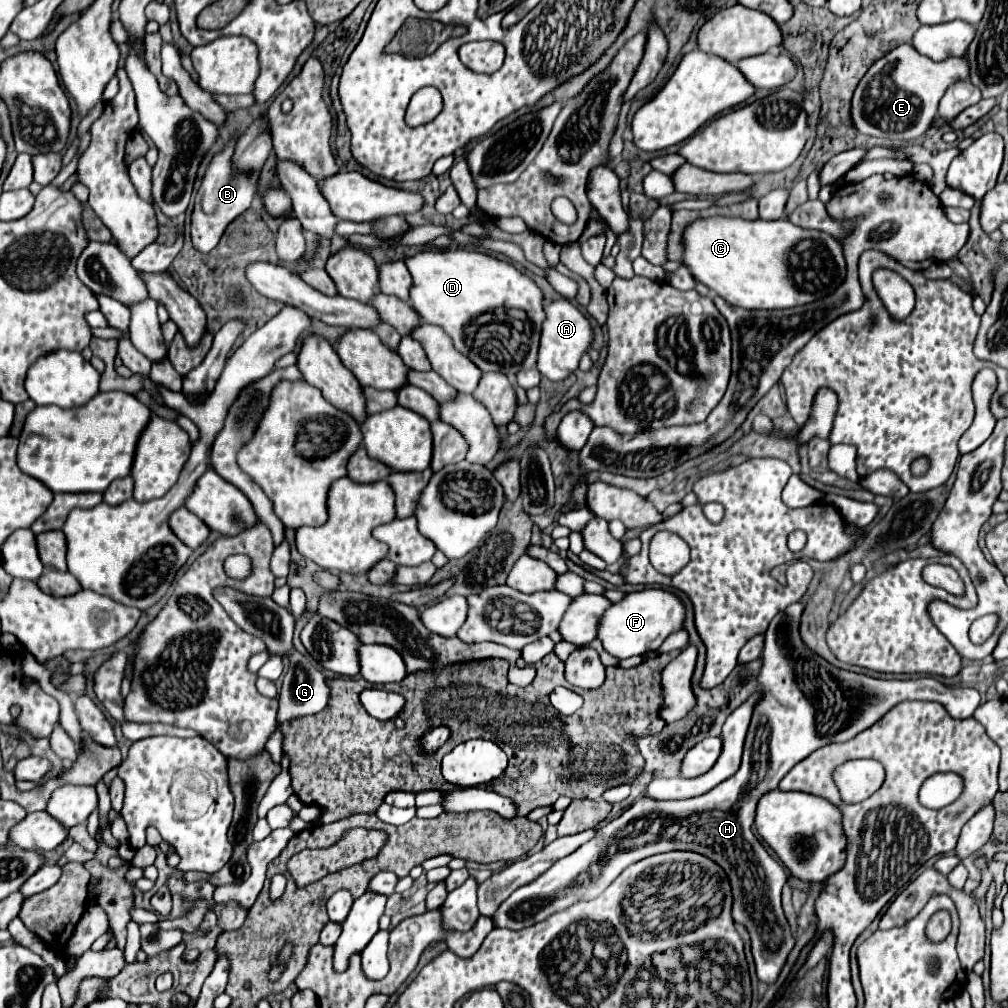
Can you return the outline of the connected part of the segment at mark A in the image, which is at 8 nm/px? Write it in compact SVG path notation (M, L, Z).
M567 299L553 301L551 305L545 307L545 313L547 313L547 319L543 323L537 369L541 371L543 377L547 377L551 381L561 381L561 379L569 377L579 367L583 353L593 343L593 329L591 329L589 319Z

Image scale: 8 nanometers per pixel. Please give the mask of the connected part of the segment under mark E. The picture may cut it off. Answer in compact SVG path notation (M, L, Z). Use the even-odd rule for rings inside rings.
M899 45L885 57L881 57L859 81L851 117L855 127L873 137L893 139L893 141L913 141L931 129L937 117L937 103L945 95L947 87L955 81L969 77L967 57L949 57L945 61L933 61L921 55L913 45Z

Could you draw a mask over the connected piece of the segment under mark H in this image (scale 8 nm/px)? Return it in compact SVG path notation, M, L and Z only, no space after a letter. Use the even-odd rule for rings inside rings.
M789 605L783 613L773 617L765 633L763 673L759 675L759 685L763 685L765 697L755 707L737 773L695 799L635 801L619 817L605 823L591 841L583 843L571 855L559 859L535 881L513 891L511 897L505 899L493 915L495 927L517 931L545 921L549 915L563 911L573 903L595 899L625 867L637 863L639 859L665 851L695 851L713 859L729 875L735 897L733 919L743 923L751 935L757 977L767 985L777 981L789 953L795 947L795 937L791 935L789 923L781 909L781 887L787 881L785 867L775 861L753 835L753 821L759 799L773 791L797 761L805 759L823 745L853 739L857 733L877 723L901 701L937 701L959 719L974 713L981 701L977 689L945 687L933 677L887 681L835 667L819 655L811 653L803 641L799 641L797 627L801 611L803 605ZM811 699L819 699L819 725ZM651 825L659 827L655 837L647 843L639 843L639 835L647 835ZM669 827L673 827L671 835L667 835Z

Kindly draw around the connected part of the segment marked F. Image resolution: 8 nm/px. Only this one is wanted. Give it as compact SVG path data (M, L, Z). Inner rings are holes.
M643 589L625 595L623 601L613 603L611 609L607 609L607 615L603 615L603 621L599 623L597 637L603 641L605 651L619 659L627 659L657 651L671 633L683 629L683 621L685 603L675 593L665 589Z

